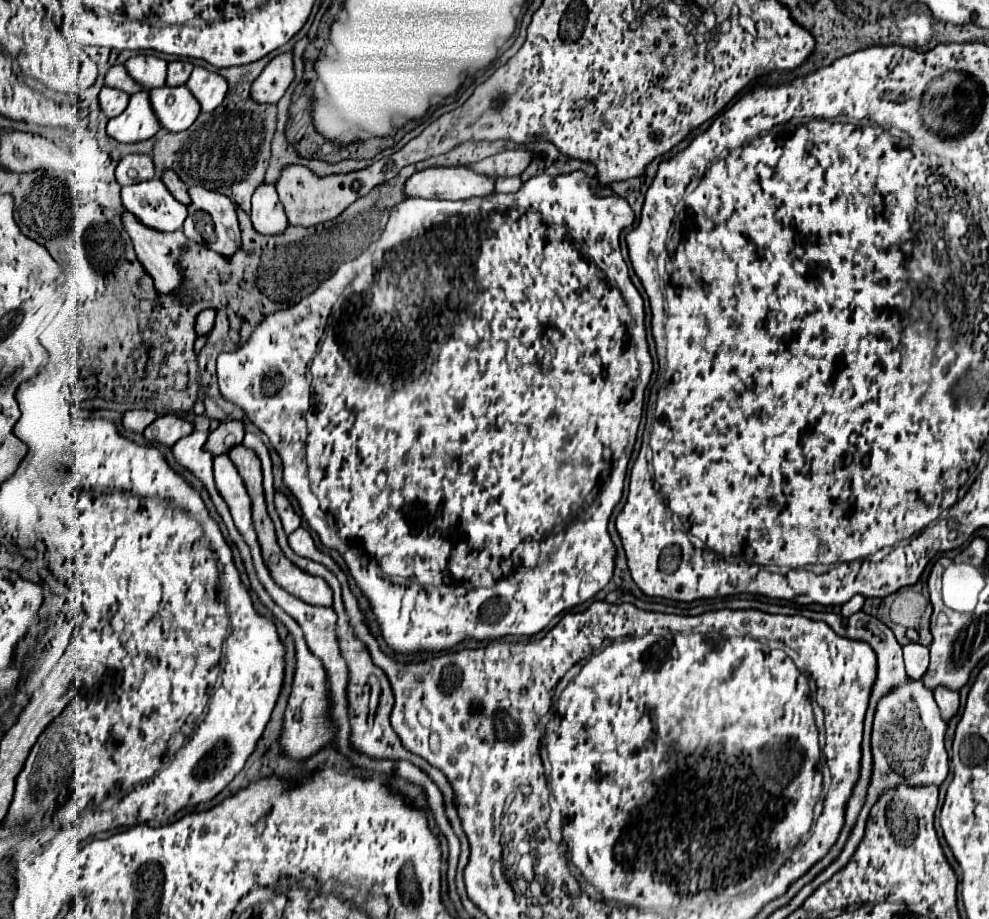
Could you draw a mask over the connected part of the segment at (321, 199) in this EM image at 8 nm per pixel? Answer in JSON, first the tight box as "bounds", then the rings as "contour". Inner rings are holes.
{"bounds":[276,159,386,227],"contour":[[[380,159],[360,171],[334,173],[334,175],[324,175],[324,177],[318,177],[306,165],[286,165],[280,171],[280,177],[276,181],[276,191],[278,191],[280,203],[284,205],[288,223],[310,227],[310,225],[318,225],[322,221],[330,221],[338,217],[350,203],[366,195],[370,191],[370,187],[366,187],[366,179],[370,179],[370,175],[386,175],[386,163],[382,163]],[[354,183],[362,183],[362,187],[354,187]]]}

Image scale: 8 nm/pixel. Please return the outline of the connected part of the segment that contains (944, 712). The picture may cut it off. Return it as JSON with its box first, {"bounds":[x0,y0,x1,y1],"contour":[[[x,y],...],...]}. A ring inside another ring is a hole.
{"bounds":[934,687,960,721],"contour":[[[936,687],[934,689],[934,699],[938,703],[938,709],[940,709],[940,715],[942,715],[944,721],[950,721],[958,713],[960,697],[958,697],[956,691],[950,691],[946,687]]]}

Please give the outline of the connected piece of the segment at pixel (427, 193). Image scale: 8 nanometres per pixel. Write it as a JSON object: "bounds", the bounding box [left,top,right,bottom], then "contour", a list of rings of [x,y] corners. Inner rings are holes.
{"bounds":[404,167,494,199],"contour":[[[430,167],[416,171],[404,183],[406,197],[422,199],[466,199],[470,195],[488,195],[494,191],[494,181],[476,175],[468,167]]]}

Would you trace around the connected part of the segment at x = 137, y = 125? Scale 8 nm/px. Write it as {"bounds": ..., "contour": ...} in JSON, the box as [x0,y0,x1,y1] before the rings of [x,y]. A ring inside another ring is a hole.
{"bounds":[108,91,160,143],"contour":[[[138,91],[130,95],[128,107],[114,119],[108,121],[108,135],[122,143],[136,143],[156,135],[160,129],[158,119],[150,107],[148,91]]]}

